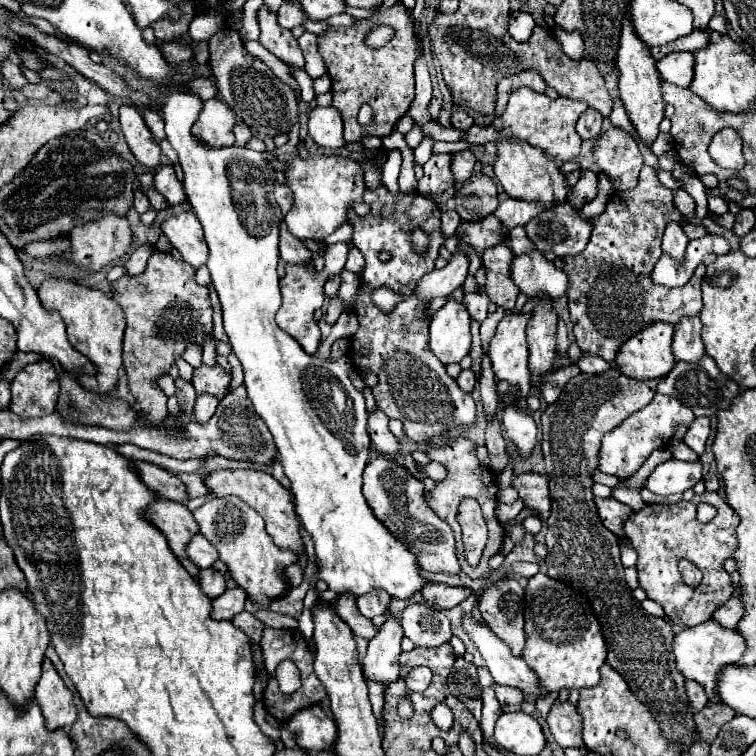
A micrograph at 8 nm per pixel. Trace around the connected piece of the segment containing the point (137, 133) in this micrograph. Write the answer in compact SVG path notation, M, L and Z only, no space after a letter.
M120 106L120 126L136 160L150 170L156 170L160 166L162 150L148 130L142 114L134 106Z

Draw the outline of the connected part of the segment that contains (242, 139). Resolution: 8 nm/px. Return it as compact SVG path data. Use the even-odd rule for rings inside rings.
M238 122L238 124L234 126L234 136L236 136L236 144L238 144L238 146L244 146L246 142L252 140L252 130L250 130L244 122Z

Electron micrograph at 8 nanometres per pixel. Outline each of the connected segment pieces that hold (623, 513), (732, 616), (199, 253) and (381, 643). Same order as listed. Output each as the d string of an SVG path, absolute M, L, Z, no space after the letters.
M596 498L598 514L604 522L604 526L614 532L618 538L624 538L624 520L632 514L632 508L626 504L620 504L614 498Z
M734 596L730 598L724 606L720 606L714 612L714 620L718 620L722 626L726 628L736 628L736 624L740 622L740 616L744 616L744 604L742 604L742 596Z
M182 212L168 218L162 224L162 232L168 236L172 246L182 254L182 260L188 262L194 270L206 264L208 246L202 234L202 224L196 220L194 212Z
M390 618L386 624L380 626L380 632L370 640L368 652L362 662L366 680L378 682L384 688L388 688L388 684L398 680L400 676L398 656L402 636L404 634L398 618Z

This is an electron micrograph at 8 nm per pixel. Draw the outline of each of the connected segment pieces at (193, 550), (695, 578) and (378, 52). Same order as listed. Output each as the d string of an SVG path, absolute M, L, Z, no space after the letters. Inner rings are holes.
M196 534L188 544L188 558L198 568L210 568L218 560L218 552L216 548L212 548L212 544L204 536Z
M680 560L680 562L678 562L678 568L680 568L680 574L682 574L684 582L689 586L695 587L701 582L702 573L692 562Z
M394 4L384 14L374 14L366 20L358 20L352 28L328 28L324 36L318 38L318 50L326 62L328 74L332 78L334 104L344 120L344 140L360 142L364 136L384 138L394 130L394 124L408 112L414 100L414 60L416 60L416 44L414 44L414 18L404 10L402 4ZM374 26L390 26L394 30L394 38L382 48L366 46L366 36ZM362 104L368 104L375 116L374 126L362 128L356 122L356 114Z

